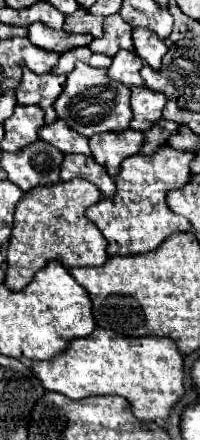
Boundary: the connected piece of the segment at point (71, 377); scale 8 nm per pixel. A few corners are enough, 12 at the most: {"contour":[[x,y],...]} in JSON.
{"contour":[[98,327],[32,361],[48,391],[120,395],[144,423],[184,397],[172,339]]}

